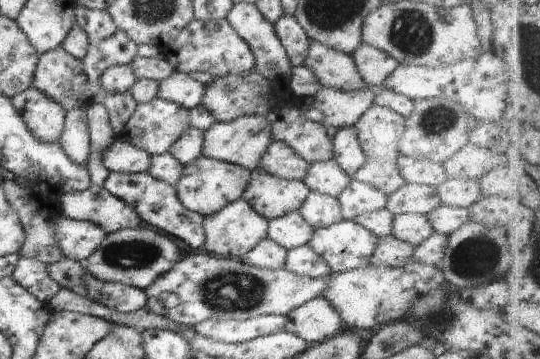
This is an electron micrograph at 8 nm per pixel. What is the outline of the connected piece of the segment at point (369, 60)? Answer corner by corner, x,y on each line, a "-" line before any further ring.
360,43
350,56
360,78
370,88
381,86
381,82
398,65
392,57
364,43

